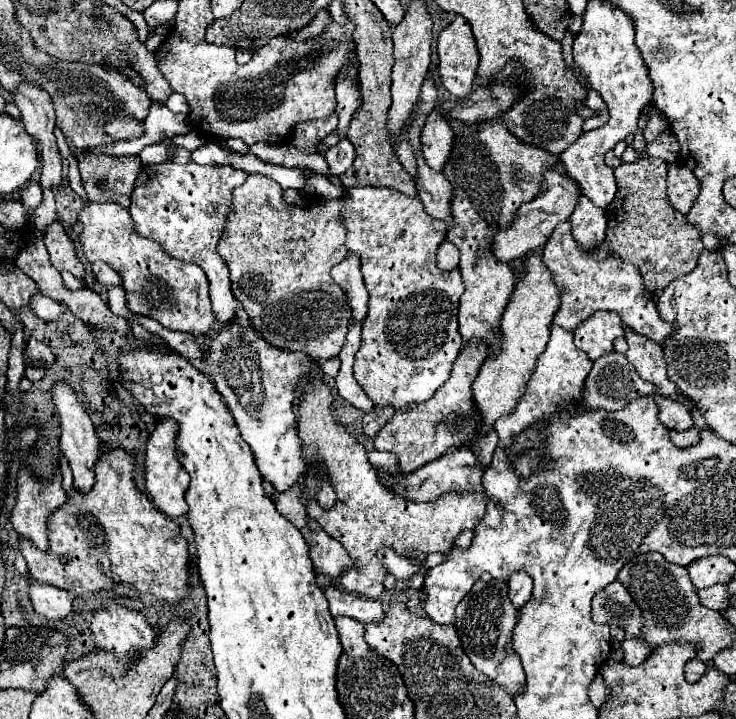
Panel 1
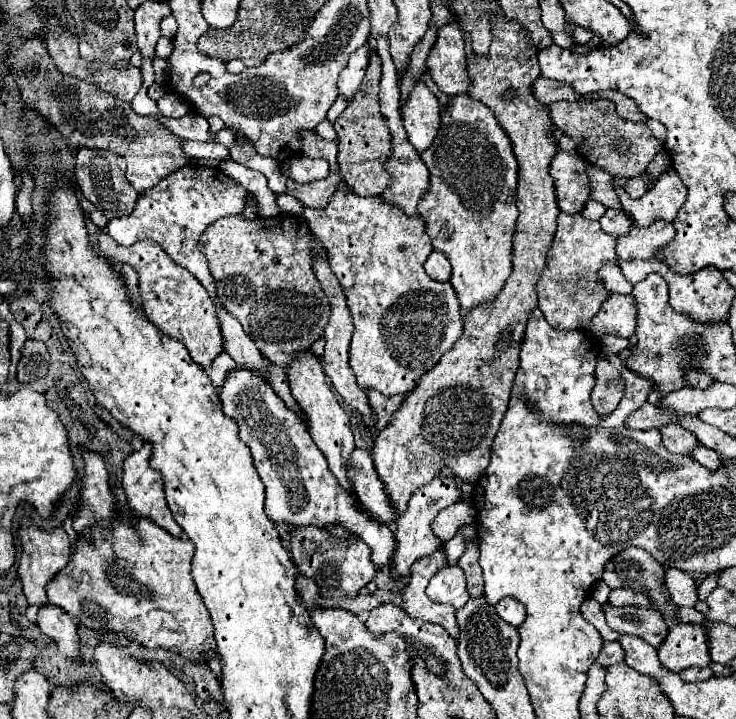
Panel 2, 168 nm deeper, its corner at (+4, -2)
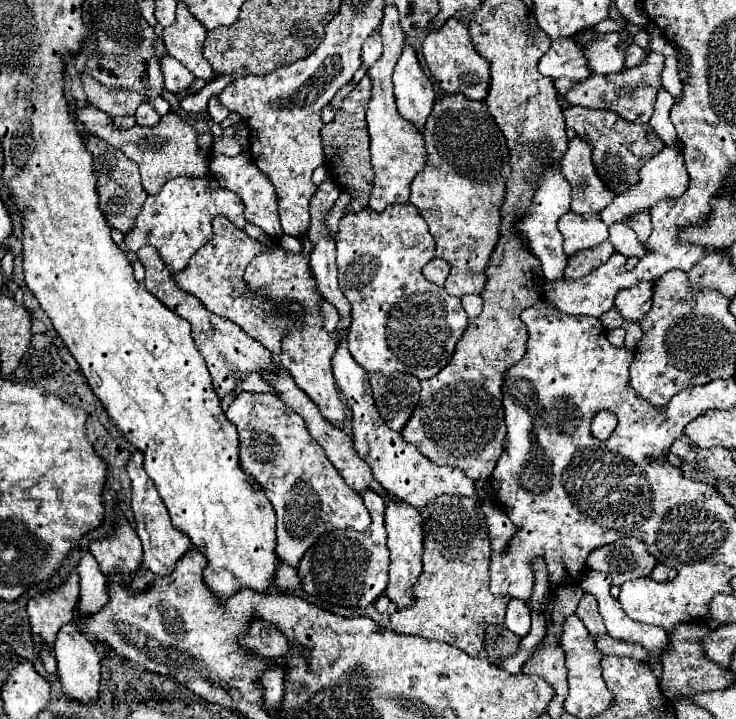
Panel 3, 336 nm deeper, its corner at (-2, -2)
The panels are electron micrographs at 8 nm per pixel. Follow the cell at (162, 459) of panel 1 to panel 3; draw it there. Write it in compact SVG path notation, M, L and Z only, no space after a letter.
M137 450L133 452L129 464L127 464L127 474L131 478L131 486L133 486L133 500L131 500L131 508L135 514L135 524L137 524L137 536L143 542L143 566L147 570L151 570L155 576L169 576L175 570L177 560L191 548L189 538L175 530L171 520L169 520L169 512L157 492L157 488L153 486L153 480L147 476L145 468L143 468L143 452Z

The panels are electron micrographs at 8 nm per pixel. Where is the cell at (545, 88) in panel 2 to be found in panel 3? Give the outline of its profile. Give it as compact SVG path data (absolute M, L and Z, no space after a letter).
M647 50L645 60L639 66L625 68L617 74L603 74L603 76L593 76L577 84L571 92L567 92L565 100L567 104L573 106L585 106L585 108L595 108L595 110L611 110L619 118L635 124L647 124L649 118L653 116L655 110L655 100L657 92L661 90L661 72L665 68L665 56Z

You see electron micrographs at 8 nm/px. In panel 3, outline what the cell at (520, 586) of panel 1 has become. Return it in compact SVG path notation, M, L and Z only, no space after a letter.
M511 600L509 608L507 608L507 618L505 618L505 626L515 632L517 636L527 636L531 630L531 612L527 608L527 604L523 600Z

